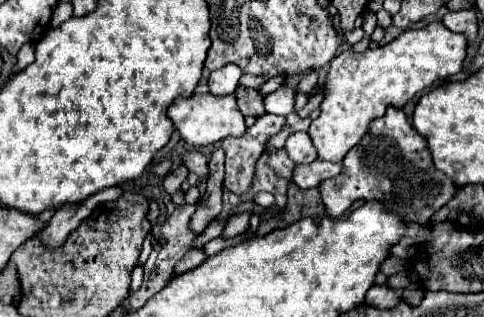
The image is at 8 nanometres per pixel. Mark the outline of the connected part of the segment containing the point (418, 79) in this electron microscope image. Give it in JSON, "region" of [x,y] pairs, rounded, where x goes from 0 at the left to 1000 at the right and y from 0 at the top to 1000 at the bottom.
{"region":[[[893,69],[868,95],[835,95],[798,145],[760,151],[748,170],[715,158],[682,196],[674,240],[674,309],[661,334],[661,366],[640,391],[640,435],[657,473],[661,505],[707,511],[723,467],[731,467],[769,379],[785,372],[802,334],[835,341],[868,284],[901,252],[917,252],[955,221],[967,126],[959,107],[921,95],[913,69]]]}

